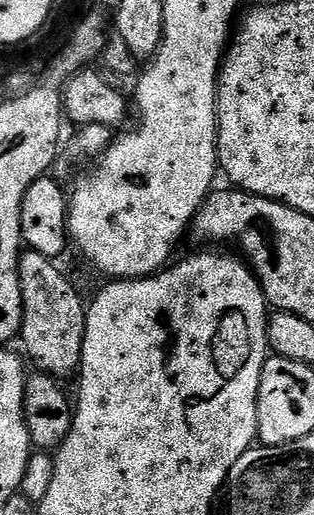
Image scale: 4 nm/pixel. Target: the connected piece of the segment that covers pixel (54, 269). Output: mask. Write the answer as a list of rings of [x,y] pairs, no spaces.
[[[26,250],[18,260],[18,279],[20,280],[20,292],[22,293],[22,333],[21,341],[26,341],[26,350],[30,358],[35,362],[39,371],[63,376],[79,369],[82,365],[82,345],[84,344],[84,332],[86,331],[87,307],[82,306],[82,298],[78,290],[62,275],[59,263],[48,256],[40,256],[40,252]]]

